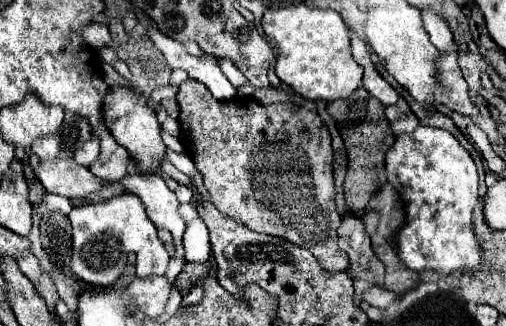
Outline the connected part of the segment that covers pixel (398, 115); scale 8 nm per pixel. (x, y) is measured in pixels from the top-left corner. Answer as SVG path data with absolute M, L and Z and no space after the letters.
M402 97L398 99L396 105L388 105L384 109L384 113L386 113L386 119L390 121L392 131L396 135L400 135L400 133L412 133L418 127L416 115L412 113L412 109L408 107L408 103Z

